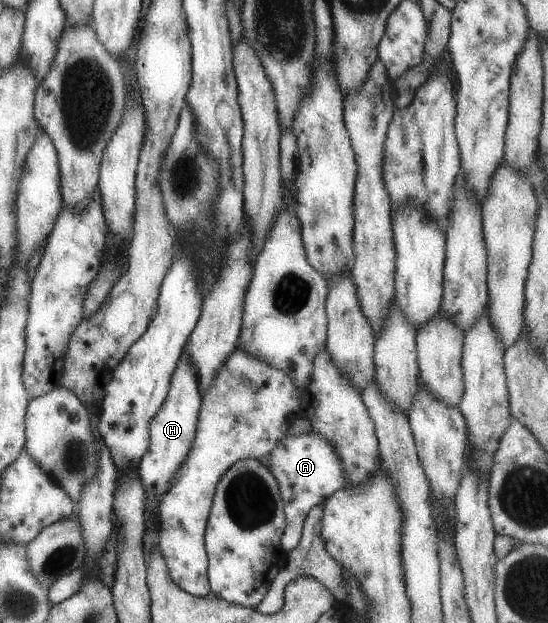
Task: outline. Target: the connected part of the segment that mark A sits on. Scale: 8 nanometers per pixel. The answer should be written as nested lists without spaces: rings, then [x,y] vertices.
[[[311,430],[308,434],[297,437],[284,437],[271,450],[268,470],[272,470],[279,495],[282,497],[285,514],[285,527],[280,537],[282,550],[288,552],[299,541],[305,514],[314,505],[319,505],[336,489],[342,489],[345,484],[343,466],[331,449],[329,442]]]

